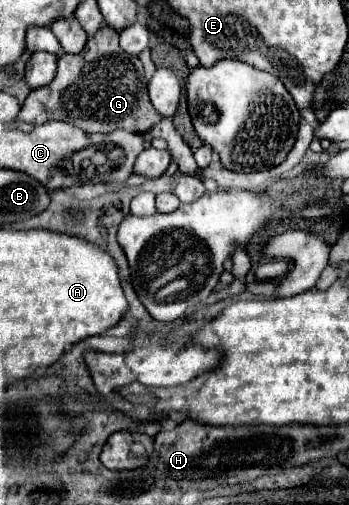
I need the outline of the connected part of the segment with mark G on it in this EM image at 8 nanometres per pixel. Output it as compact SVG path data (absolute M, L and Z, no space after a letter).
M102 25L100 31L88 39L84 51L76 55L66 53L58 59L58 73L52 83L30 91L16 119L34 125L60 119L86 133L110 133L116 129L144 133L152 129L162 115L150 105L140 59L120 49L118 31Z

